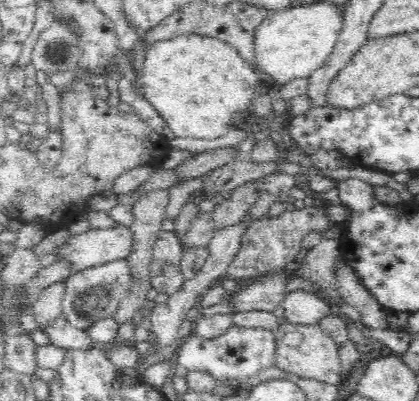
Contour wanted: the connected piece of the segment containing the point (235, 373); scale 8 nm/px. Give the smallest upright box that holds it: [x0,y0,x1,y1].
[173,325,274,385]

